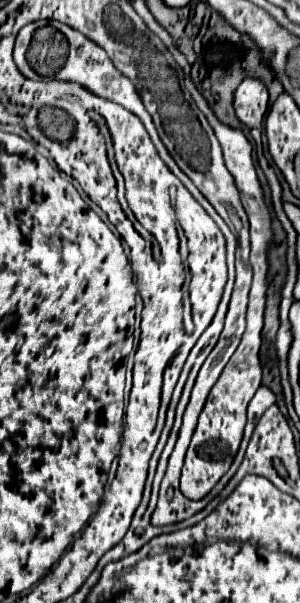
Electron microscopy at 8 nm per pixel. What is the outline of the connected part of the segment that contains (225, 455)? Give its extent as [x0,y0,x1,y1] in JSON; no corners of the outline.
[181,344,263,500]

